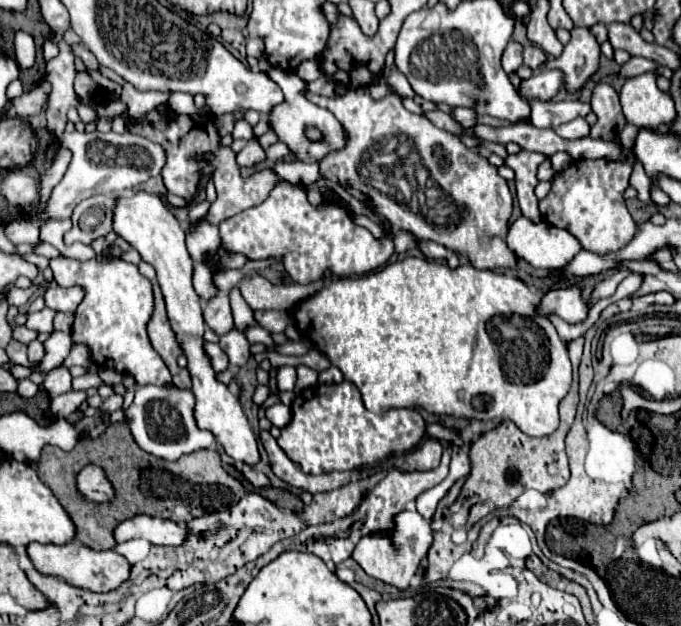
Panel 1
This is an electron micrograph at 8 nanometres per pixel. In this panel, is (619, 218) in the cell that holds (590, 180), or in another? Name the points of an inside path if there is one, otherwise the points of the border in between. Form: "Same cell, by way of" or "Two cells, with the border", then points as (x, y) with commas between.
Same cell, by way of (602, 203)

